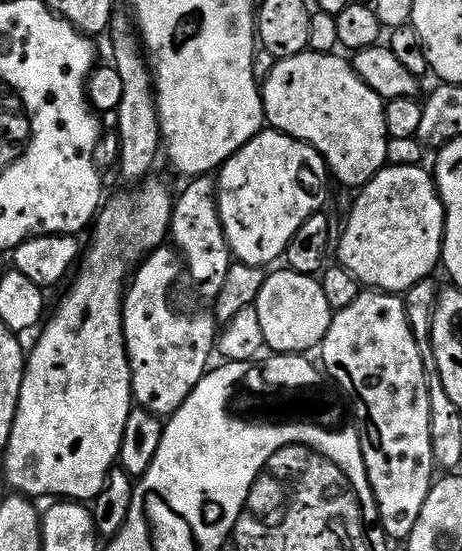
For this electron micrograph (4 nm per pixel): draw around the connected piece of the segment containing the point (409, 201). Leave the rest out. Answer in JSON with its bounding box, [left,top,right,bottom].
[336,165,446,296]

